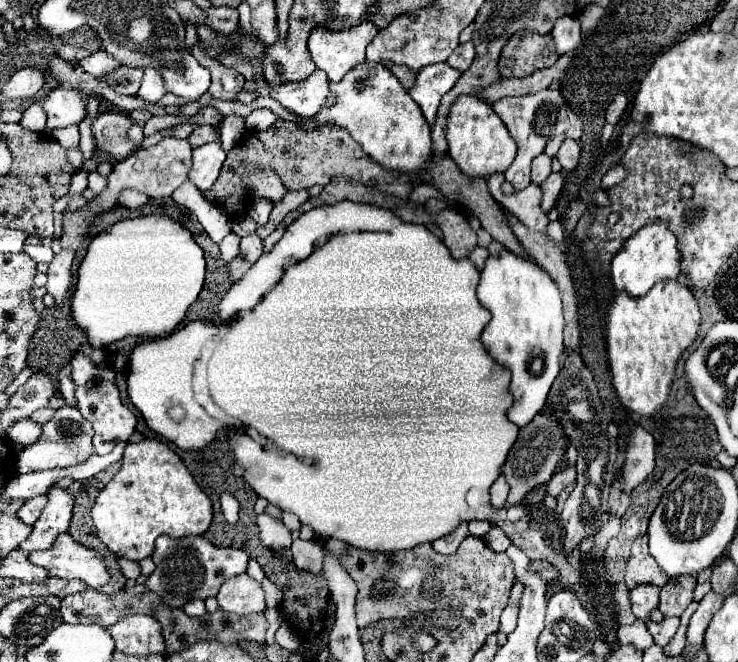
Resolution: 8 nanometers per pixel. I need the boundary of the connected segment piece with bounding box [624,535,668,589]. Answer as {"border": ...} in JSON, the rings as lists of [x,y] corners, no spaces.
{"border":[[[646,535],[638,537],[638,545],[632,545],[624,579],[626,579],[628,589],[638,587],[642,583],[650,583],[656,587],[664,587],[668,583],[668,575],[654,563],[654,557],[648,553]]]}

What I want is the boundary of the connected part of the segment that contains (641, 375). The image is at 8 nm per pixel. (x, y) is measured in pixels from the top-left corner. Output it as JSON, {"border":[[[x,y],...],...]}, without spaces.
{"border":[[[674,279],[658,281],[646,297],[614,293],[606,307],[606,347],[612,385],[628,411],[650,417],[666,403],[676,361],[696,339],[698,327],[698,303],[692,291]]]}

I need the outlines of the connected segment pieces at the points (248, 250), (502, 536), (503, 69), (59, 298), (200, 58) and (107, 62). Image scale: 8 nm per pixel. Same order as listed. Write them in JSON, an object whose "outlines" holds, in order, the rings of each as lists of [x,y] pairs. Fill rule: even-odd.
{"outlines":[[[[252,233],[252,235],[244,237],[244,239],[240,241],[240,253],[244,255],[244,259],[246,259],[246,261],[254,263],[254,261],[264,253],[262,239],[260,239],[256,233]]],[[[492,527],[490,533],[486,535],[486,545],[492,549],[492,551],[506,551],[510,547],[510,537],[500,529],[500,527]]],[[[518,33],[502,49],[498,69],[502,77],[526,77],[536,69],[552,67],[556,59],[552,35]]],[[[60,249],[60,253],[52,259],[50,269],[48,269],[48,283],[46,283],[46,291],[56,299],[56,303],[62,303],[68,295],[70,289],[70,267],[72,267],[72,259],[74,259],[74,251],[72,249]]],[[[196,43],[192,47],[192,55],[202,67],[206,67],[212,73],[212,85],[210,85],[208,93],[212,97],[216,97],[216,99],[236,101],[236,95],[238,95],[238,91],[244,85],[244,77],[238,71],[220,65],[216,59],[210,59],[206,55],[206,51],[200,47],[200,43]]],[[[98,51],[98,53],[82,59],[80,65],[82,65],[84,71],[88,71],[88,73],[92,73],[92,75],[96,75],[96,77],[102,77],[102,75],[106,75],[108,71],[116,69],[120,63],[118,63],[118,59],[114,59],[108,51]]]]}

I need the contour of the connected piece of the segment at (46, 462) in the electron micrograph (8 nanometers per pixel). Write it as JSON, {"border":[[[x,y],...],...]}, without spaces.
{"border":[[[60,407],[54,413],[54,417],[46,425],[42,425],[42,435],[38,437],[38,441],[22,449],[22,453],[16,459],[16,473],[30,473],[30,471],[40,471],[40,469],[62,469],[70,465],[78,465],[86,461],[90,455],[94,455],[92,435],[94,431],[90,423],[82,417],[78,409]]]}

